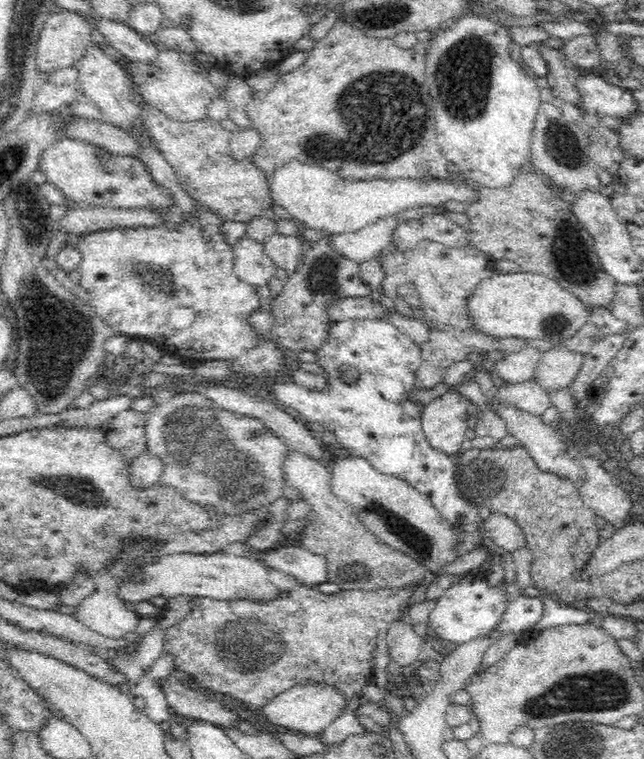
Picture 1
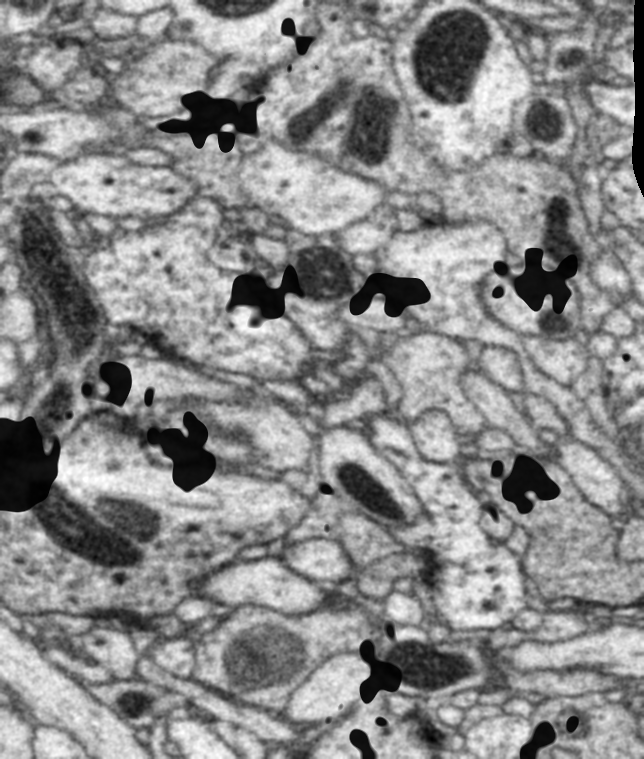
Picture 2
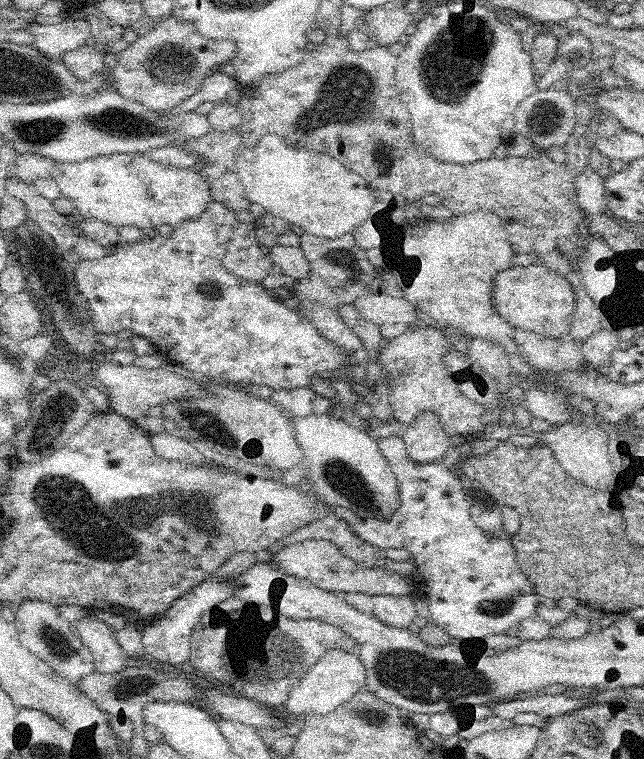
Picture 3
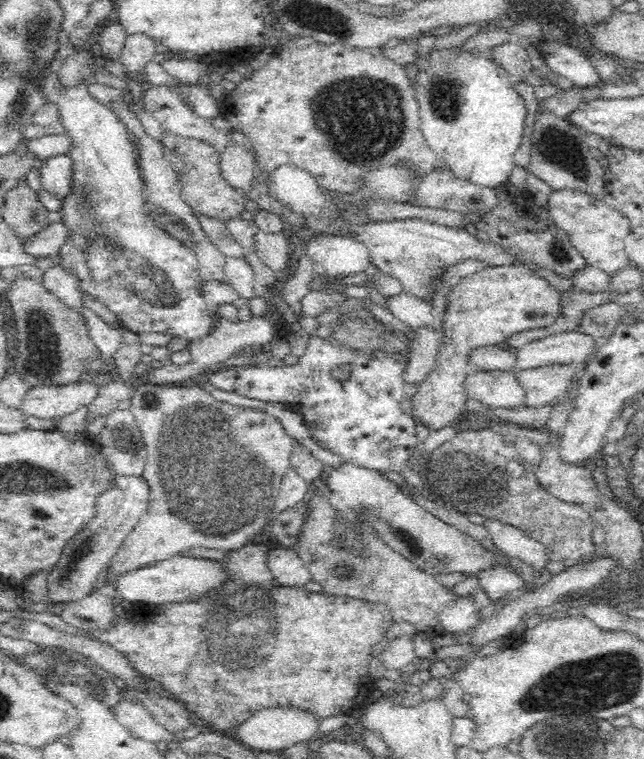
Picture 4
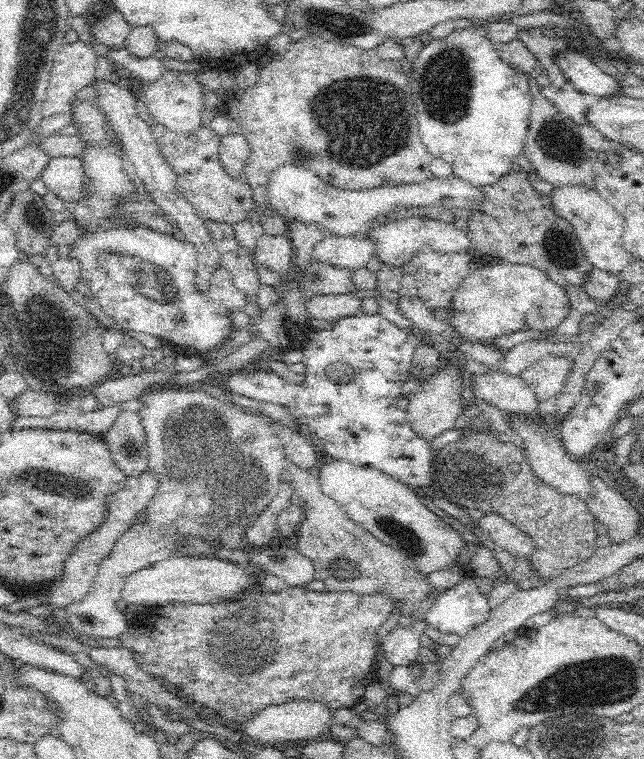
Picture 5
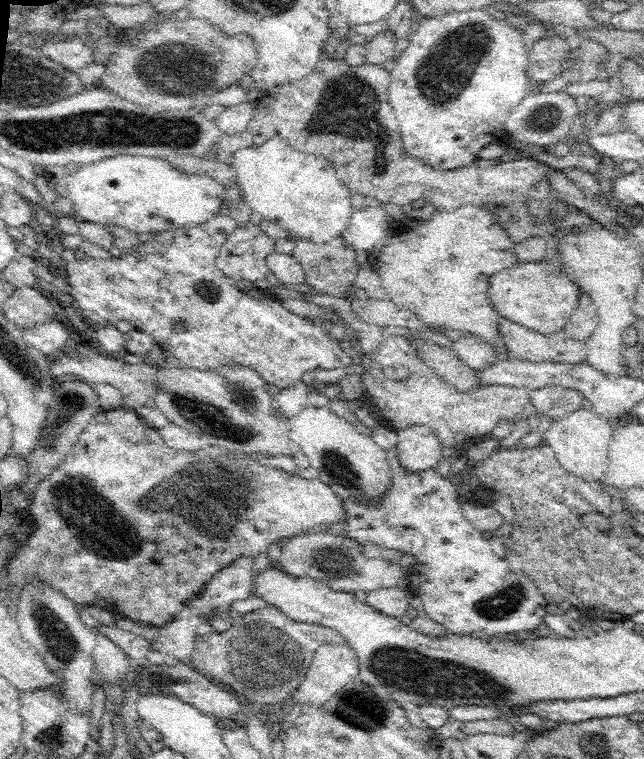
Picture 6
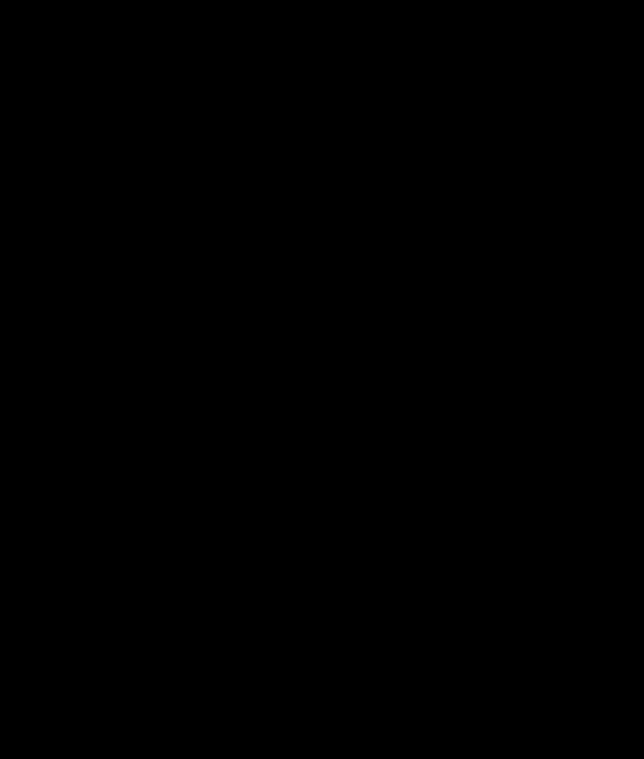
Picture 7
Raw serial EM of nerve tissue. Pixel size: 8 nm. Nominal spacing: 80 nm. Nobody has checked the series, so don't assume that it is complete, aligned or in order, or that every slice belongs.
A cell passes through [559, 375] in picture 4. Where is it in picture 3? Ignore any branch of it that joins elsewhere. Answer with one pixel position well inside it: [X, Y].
[567, 354]

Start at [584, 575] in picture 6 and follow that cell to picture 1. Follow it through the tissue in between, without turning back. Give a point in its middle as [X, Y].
[562, 534]

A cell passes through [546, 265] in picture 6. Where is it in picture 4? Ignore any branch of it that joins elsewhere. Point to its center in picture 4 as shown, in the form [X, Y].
[484, 309]

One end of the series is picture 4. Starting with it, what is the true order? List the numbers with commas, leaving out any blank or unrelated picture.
4, 5, 1, 2, 3, 6

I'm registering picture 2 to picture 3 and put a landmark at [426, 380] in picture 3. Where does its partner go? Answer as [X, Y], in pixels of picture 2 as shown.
[431, 387]

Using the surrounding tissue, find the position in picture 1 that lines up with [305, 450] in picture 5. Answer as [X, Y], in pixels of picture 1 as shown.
[319, 453]

